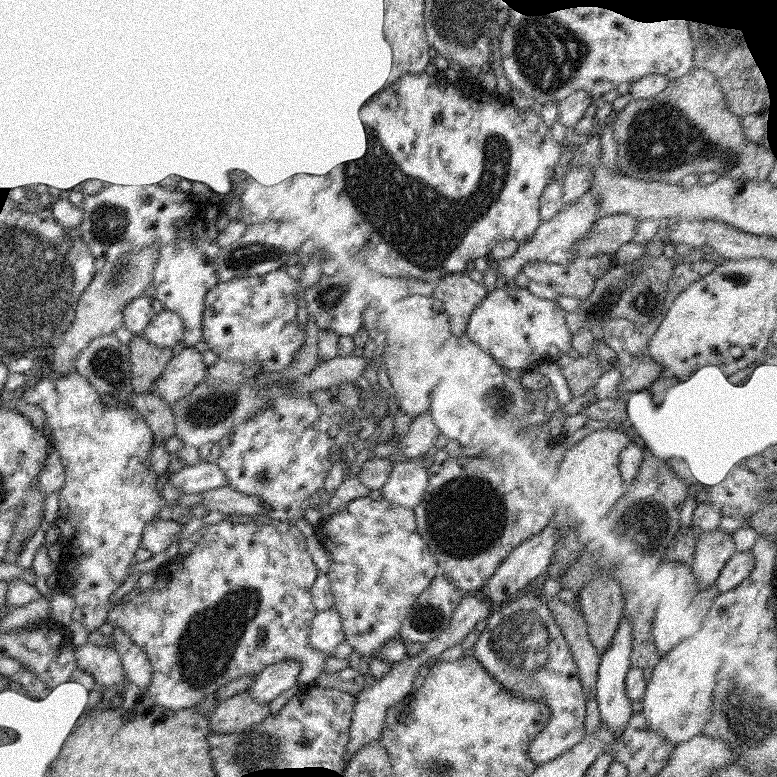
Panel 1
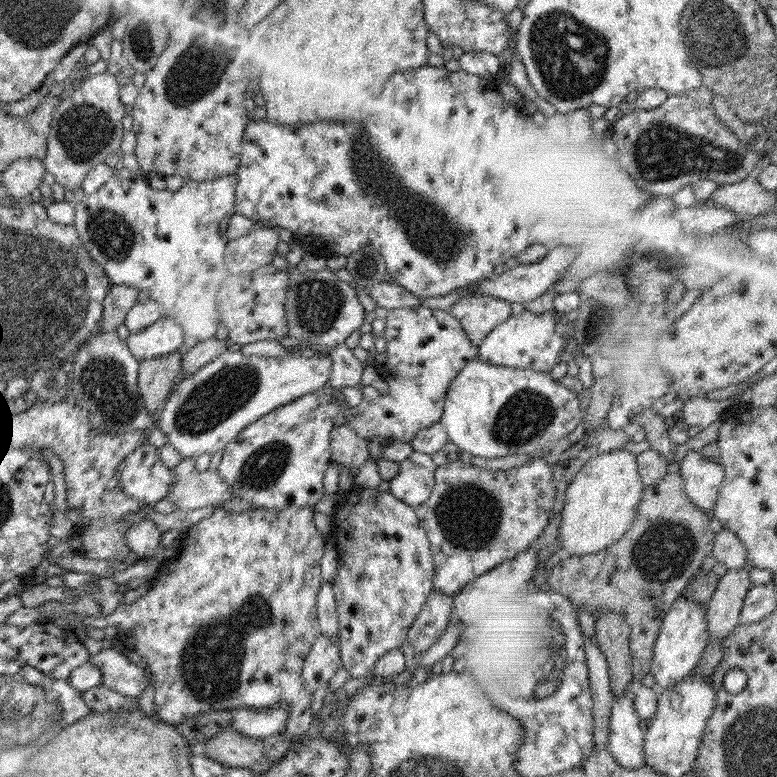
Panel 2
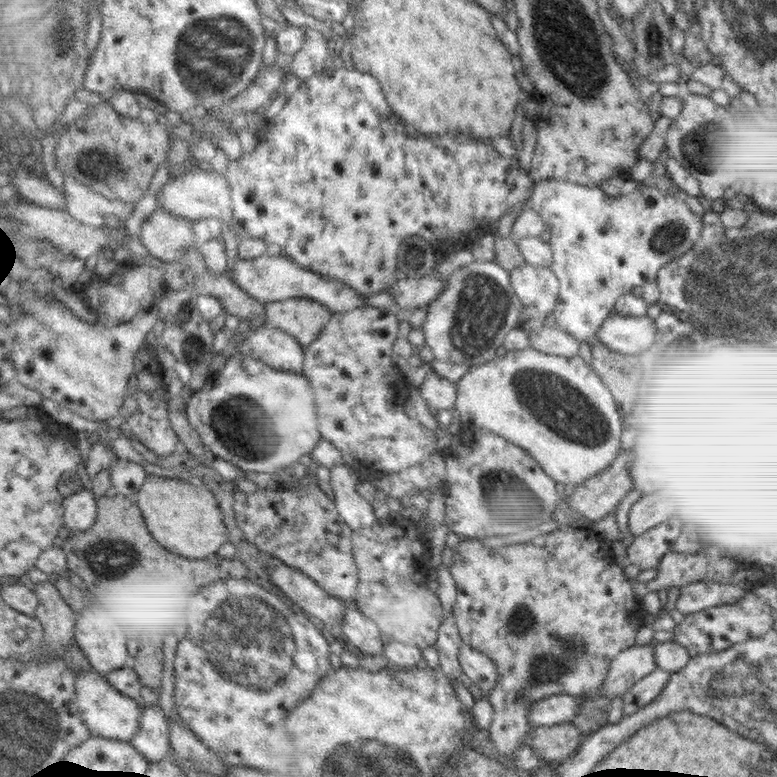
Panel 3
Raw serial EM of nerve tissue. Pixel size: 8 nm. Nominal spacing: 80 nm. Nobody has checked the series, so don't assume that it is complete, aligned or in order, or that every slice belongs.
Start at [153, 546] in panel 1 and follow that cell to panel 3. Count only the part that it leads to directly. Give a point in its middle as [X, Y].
[650, 510]

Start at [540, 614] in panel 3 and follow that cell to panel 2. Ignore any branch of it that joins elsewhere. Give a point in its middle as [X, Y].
[226, 621]

